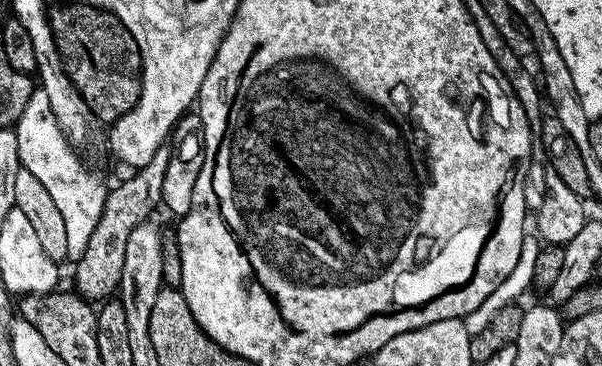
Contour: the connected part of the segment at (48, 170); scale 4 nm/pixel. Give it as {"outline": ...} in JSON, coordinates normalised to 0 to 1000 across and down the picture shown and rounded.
{"outline":[[[68,240],[50,254],[47,284],[27,336],[30,361],[30,437],[35,462],[53,470],[73,514],[80,514],[80,536],[86,536],[86,557],[106,590],[106,634],[113,634],[113,689],[110,705],[128,710],[138,699],[148,648],[159,626],[173,574],[178,511],[156,475],[148,475],[128,432],[125,402],[106,372],[106,361],[93,339],[86,317],[86,295],[80,284],[80,262]]]}

